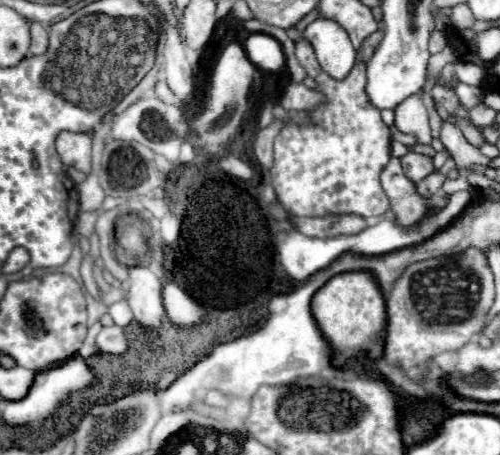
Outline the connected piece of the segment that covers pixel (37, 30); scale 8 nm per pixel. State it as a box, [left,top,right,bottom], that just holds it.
[30,21,48,55]

